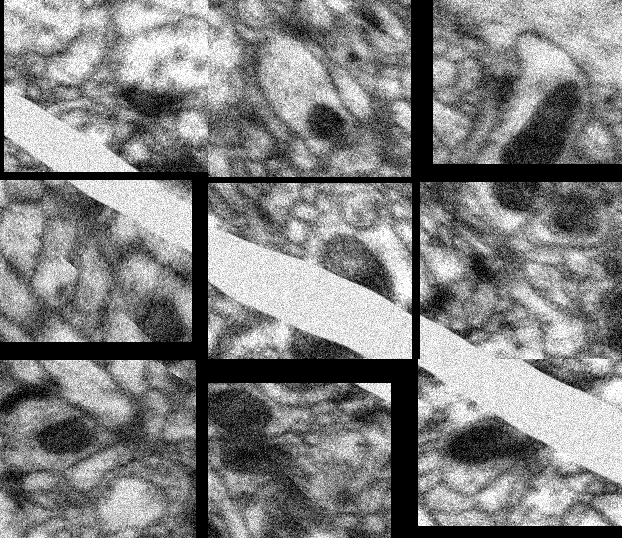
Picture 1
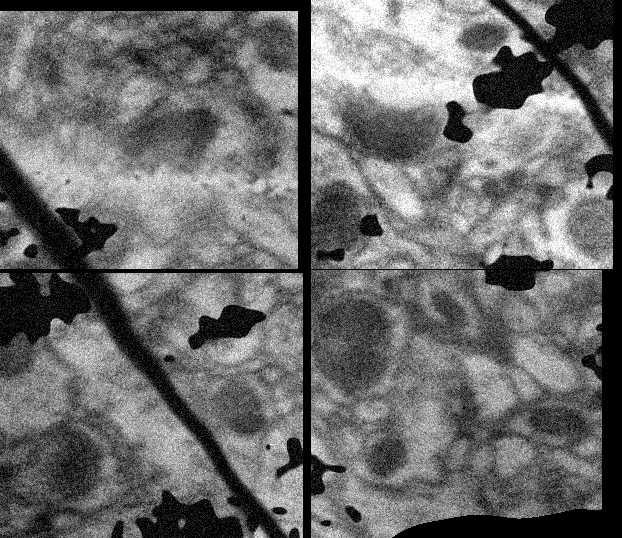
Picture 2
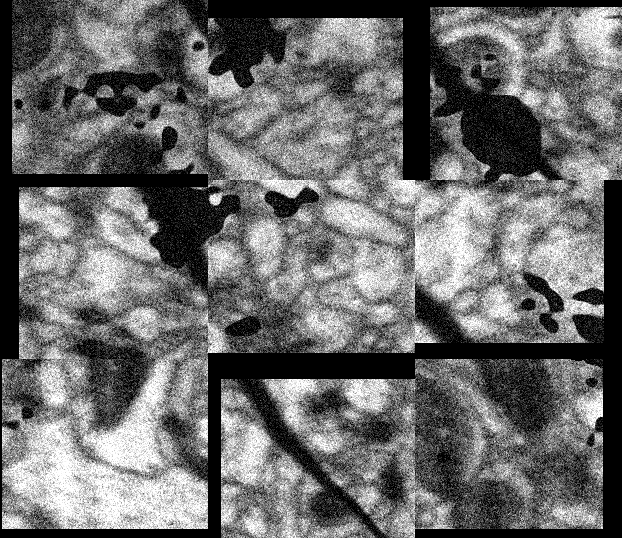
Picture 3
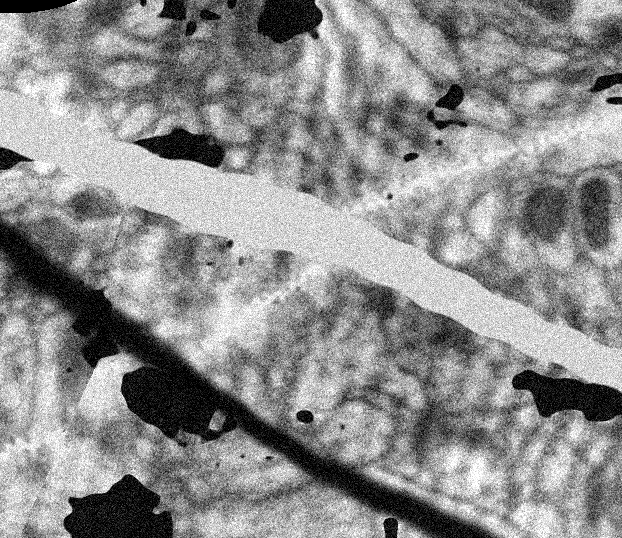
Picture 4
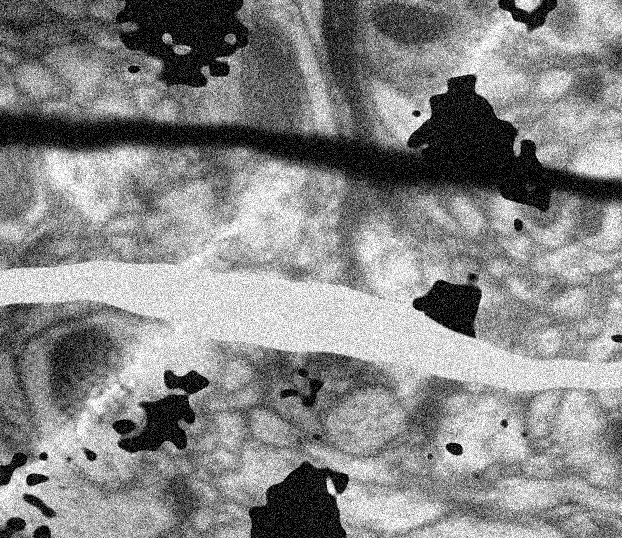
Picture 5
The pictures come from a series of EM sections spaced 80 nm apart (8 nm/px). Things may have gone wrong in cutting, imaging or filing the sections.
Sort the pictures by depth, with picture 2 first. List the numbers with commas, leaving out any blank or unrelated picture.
2, 1, 3, 5, 4

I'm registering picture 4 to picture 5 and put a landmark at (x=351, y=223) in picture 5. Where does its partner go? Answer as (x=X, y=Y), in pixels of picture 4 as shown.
(x=328, y=328)

